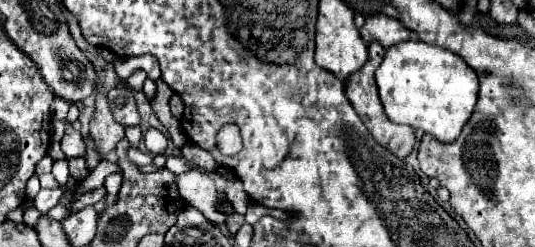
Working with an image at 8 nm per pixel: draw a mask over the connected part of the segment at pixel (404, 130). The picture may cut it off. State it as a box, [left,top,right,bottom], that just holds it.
[345,43,415,159]

